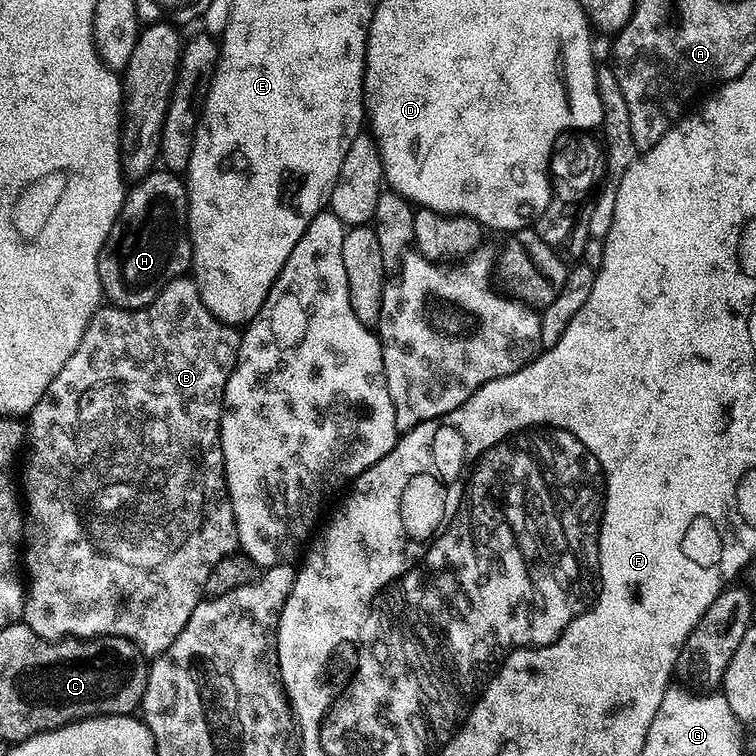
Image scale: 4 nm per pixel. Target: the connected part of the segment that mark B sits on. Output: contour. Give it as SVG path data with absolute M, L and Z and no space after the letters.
M187 275L179 276L174 282L170 282L161 290L158 298L154 298L154 302L150 302L146 306L141 308L101 306L92 315L92 321L86 326L86 334L82 334L82 342L78 342L78 350L74 350L74 354L70 354L70 358L66 358L62 370L58 370L58 378L54 378L54 382L50 382L46 394L42 394L42 398L32 407L26 420L26 456L28 452L28 461L24 464L24 480L22 476L22 500L26 505L26 543L22 548L22 568L26 573L26 595L22 620L23 623L30 626L30 630L34 630L34 634L47 640L63 640L65 638L93 640L96 636L117 636L122 640L129 640L145 658L155 658L162 655L166 646L170 646L170 642L174 642L174 638L178 638L178 634L182 634L182 626L186 626L190 614L194 614L194 606L198 606L204 596L206 578L210 578L210 570L214 570L214 566L218 566L218 562L222 562L222 558L233 555L240 548L234 510L228 497L228 483L224 473L224 455L220 441L220 419L224 413L224 391L226 390L226 382L236 365L240 337L241 333L233 325L224 324L217 316L210 314L210 310L206 310L206 302L202 302L195 279L189 278Z

